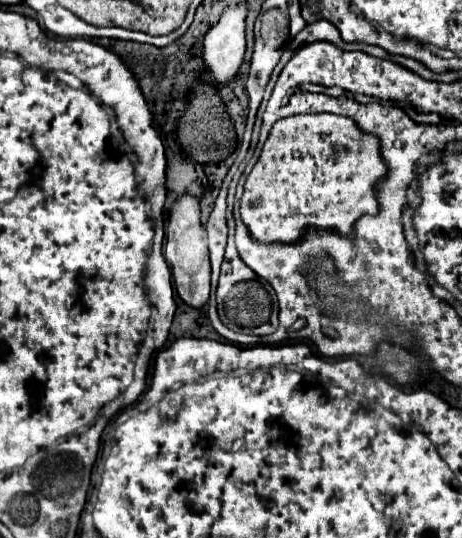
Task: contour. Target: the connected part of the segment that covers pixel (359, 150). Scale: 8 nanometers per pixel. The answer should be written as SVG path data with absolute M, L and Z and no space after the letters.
M295 114L295 116L289 116L289 118L281 118L273 124L271 132L269 132L269 138L265 140L263 144L263 150L261 150L261 156L257 160L257 164L253 166L251 174L247 176L247 182L245 182L245 192L241 196L241 206L239 206L239 218L241 222L247 226L249 234L259 242L259 244L273 244L273 242L283 242L283 244L297 244L305 238L307 230L315 228L315 230L333 230L349 240L355 238L355 222L365 216L365 214L371 214L375 216L379 212L379 204L377 204L377 198L375 198L375 186L377 182L385 180L387 176L387 164L381 156L381 140L375 136L375 134L369 134L365 130L361 130L357 126L357 122L349 116L339 116L339 114Z

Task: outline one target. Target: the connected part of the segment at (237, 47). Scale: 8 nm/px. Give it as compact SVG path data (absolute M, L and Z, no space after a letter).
M245 4L231 6L205 36L203 62L211 68L217 84L229 84L229 80L239 72L243 64L245 16Z

